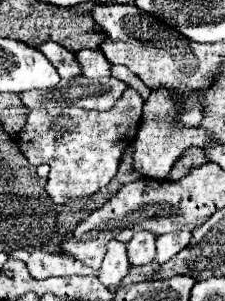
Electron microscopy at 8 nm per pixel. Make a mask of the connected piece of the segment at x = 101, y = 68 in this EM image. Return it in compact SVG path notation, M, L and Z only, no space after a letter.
M82 49L76 53L76 59L82 65L81 74L86 77L99 78L111 74L111 67L100 49Z

